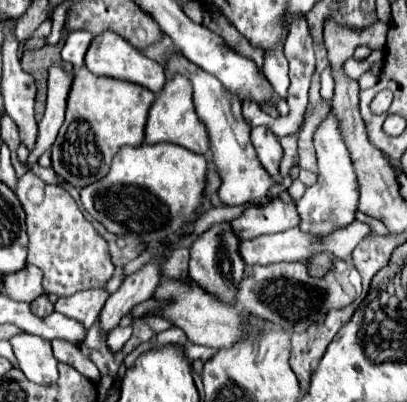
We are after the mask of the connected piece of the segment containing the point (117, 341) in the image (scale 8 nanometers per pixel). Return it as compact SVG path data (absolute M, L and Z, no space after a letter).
M122 326L112 328L108 332L108 346L110 346L110 350L120 350L126 344L126 340L130 338L130 334L132 334L132 326L128 326L128 328L122 328Z

